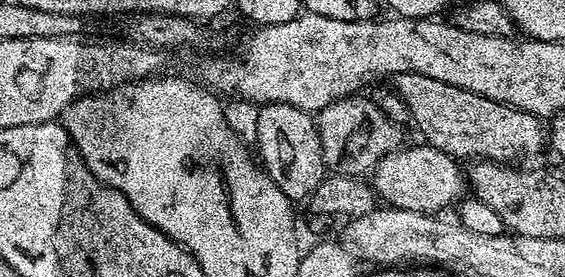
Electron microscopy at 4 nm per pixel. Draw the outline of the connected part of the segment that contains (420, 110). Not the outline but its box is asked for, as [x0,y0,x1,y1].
[394,73,545,163]

